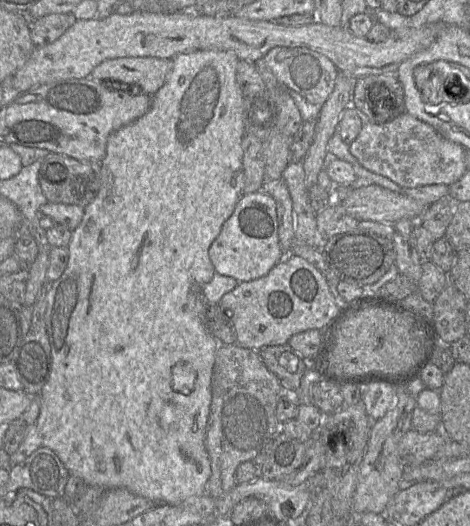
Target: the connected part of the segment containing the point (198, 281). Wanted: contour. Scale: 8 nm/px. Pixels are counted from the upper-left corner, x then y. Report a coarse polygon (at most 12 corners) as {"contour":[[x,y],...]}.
{"contour":[[232,50],[113,132],[47,284],[36,422],[87,485],[206,493],[197,298],[243,194]]}

